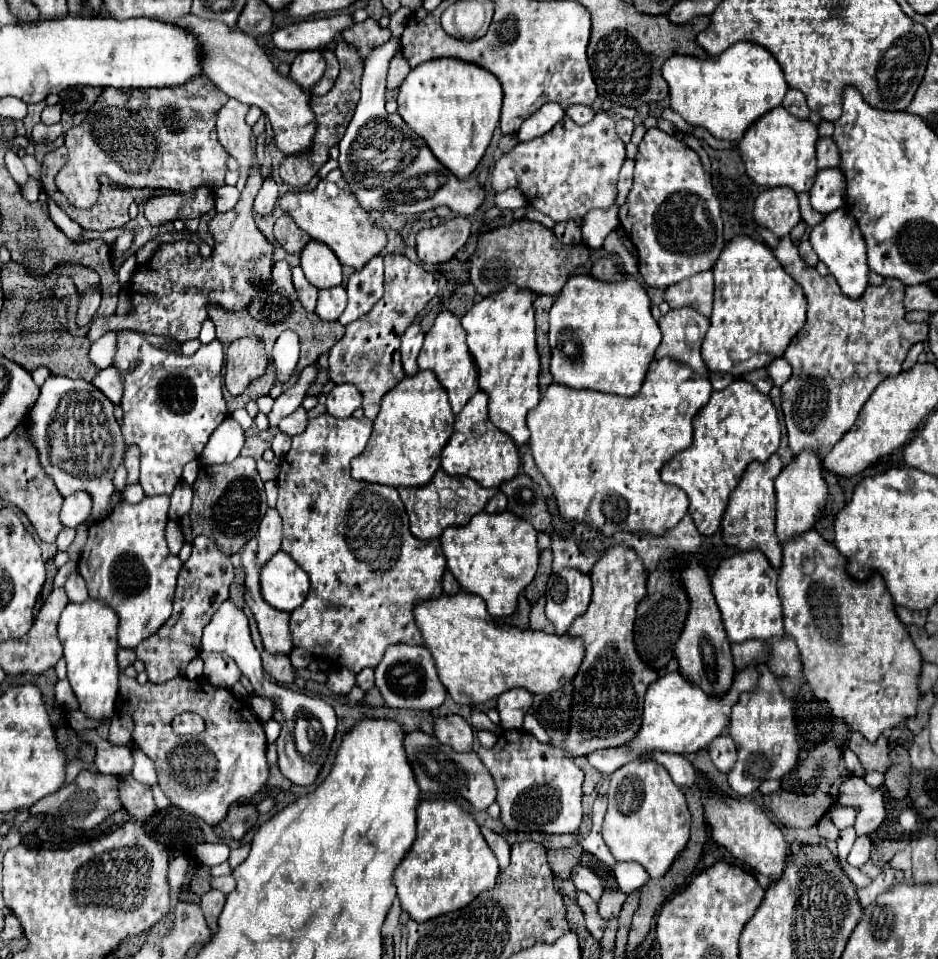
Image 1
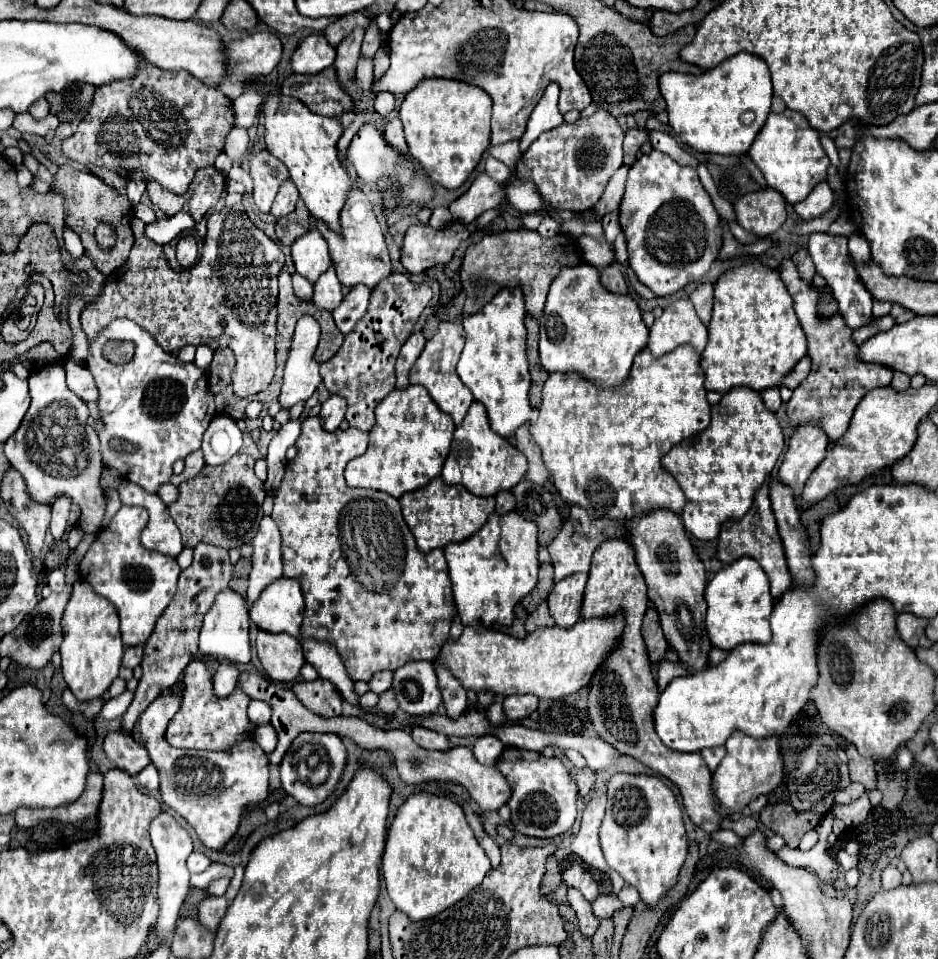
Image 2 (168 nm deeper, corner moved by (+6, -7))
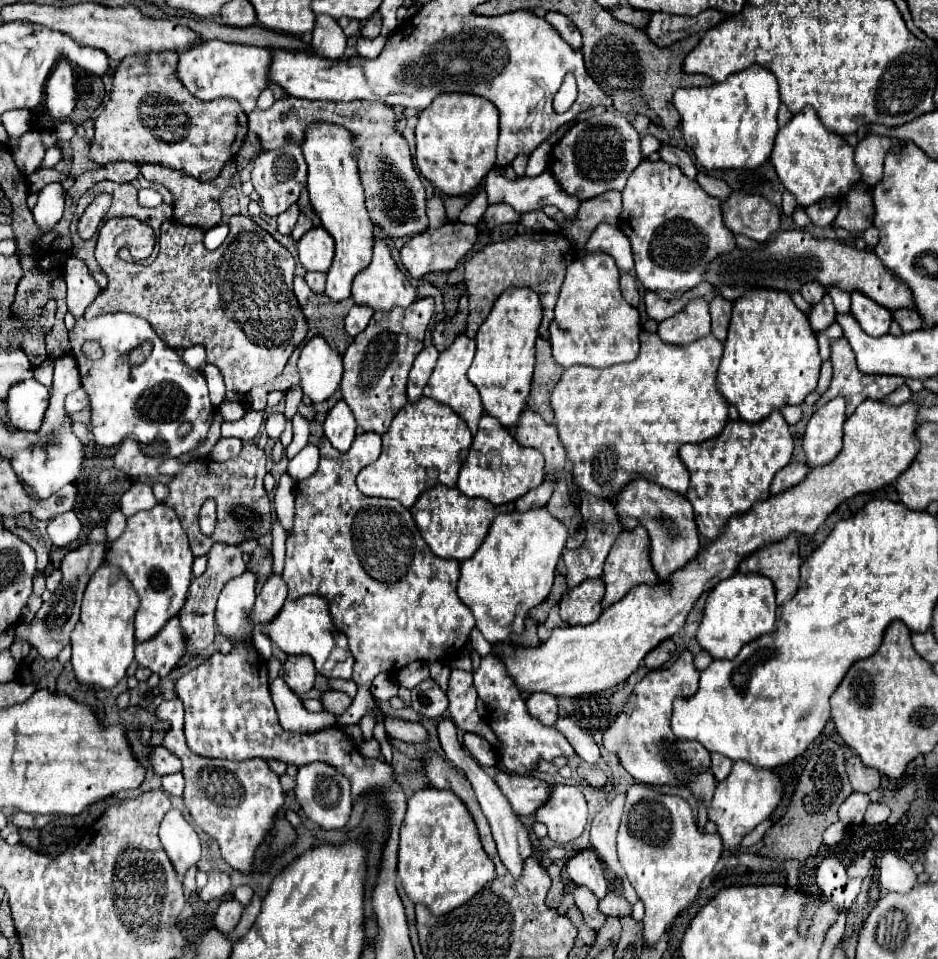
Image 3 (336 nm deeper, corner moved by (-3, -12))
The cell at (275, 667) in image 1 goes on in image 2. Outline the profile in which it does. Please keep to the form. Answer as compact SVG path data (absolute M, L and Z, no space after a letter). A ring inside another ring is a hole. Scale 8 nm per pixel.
M317 678L313 682L299 682L299 684L295 684L293 692L303 702L303 706L311 708L319 716L341 714L343 698L341 698L339 690L323 678Z

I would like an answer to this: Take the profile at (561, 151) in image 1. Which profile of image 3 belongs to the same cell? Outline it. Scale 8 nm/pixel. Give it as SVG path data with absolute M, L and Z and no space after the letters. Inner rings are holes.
M606 111L602 115L594 115L592 119L578 121L564 139L568 141L556 145L550 155L548 171L552 171L568 195L580 201L592 199L610 189L622 191L628 175L632 175L640 163L640 135L628 117L618 111Z

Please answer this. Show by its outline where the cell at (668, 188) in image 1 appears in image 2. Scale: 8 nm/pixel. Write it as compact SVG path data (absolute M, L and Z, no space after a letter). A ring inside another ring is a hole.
M651 150L649 154L643 154L631 168L627 176L625 194L619 206L619 222L621 230L627 240L627 252L629 252L629 264L633 272L637 274L639 282L645 284L655 296L669 296L687 286L689 282L701 280L709 266L715 262L719 248L723 244L721 226L719 226L719 214L705 192L703 184L699 182L697 170L691 166L681 166L675 160L671 160L667 154L659 150Z

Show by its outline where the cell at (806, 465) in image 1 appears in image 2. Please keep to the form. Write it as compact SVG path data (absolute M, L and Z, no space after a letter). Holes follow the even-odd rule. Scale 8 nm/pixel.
M815 422L801 424L789 440L789 448L785 452L777 478L783 484L791 486L793 492L797 494L805 486L811 472L823 462L827 446L829 438L819 424Z

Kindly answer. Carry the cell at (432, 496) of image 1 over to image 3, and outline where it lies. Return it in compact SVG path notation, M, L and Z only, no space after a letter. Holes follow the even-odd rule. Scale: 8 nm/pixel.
M436 485L436 487L424 491L410 511L418 513L418 509L426 509L430 513L430 517L432 517L430 527L422 531L422 537L428 543L428 547L432 549L432 553L436 557L442 557L442 559L464 561L464 559L470 559L474 555L474 551L482 545L482 541L484 541L484 537L486 537L486 533L490 529L492 519L498 513L512 513L514 503L492 507L484 499L468 499L456 487Z

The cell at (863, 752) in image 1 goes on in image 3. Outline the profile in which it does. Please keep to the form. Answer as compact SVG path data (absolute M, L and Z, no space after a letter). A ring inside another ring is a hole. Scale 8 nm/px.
M854 755L854 757L850 757L846 761L846 771L850 775L850 783L852 783L854 791L870 793L870 791L880 787L880 773L876 769L872 769L872 767L862 765L858 755Z

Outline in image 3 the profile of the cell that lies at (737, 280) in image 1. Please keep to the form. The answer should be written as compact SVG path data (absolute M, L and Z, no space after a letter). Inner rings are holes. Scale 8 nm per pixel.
M756 287L748 291L744 299L736 299L732 307L732 319L728 337L724 341L724 355L718 367L716 389L728 399L728 403L736 405L744 421L762 421L774 407L778 409L788 403L800 405L804 397L816 389L820 363L816 333L812 331L808 317L794 305L790 295L786 291L764 291L764 287Z

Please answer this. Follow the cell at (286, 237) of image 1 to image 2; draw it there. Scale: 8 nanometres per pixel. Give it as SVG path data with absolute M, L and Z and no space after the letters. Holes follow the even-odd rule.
M299 198L297 208L289 216L277 220L277 238L281 240L281 244L291 246L309 228L311 228L311 214L309 214L307 206L303 204L303 200Z

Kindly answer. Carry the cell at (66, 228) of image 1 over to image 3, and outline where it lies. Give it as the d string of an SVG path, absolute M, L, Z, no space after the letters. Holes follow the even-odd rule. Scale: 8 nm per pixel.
M70 255L64 265L64 279L68 285L68 311L74 319L82 319L86 307L92 299L96 299L96 295L100 295L102 289L90 275L86 263L74 255Z

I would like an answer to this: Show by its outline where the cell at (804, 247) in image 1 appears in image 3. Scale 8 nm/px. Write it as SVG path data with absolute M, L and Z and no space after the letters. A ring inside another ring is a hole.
M806 283L804 287L800 287L800 295L810 303L810 305L816 305L822 297L824 297L826 289L820 287L820 283Z

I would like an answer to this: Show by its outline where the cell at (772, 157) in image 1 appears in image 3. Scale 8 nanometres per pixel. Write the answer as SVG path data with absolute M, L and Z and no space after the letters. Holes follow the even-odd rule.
M804 107L784 127L778 129L770 161L784 187L802 207L826 197L842 199L860 179L860 173L854 165L854 147L850 147L844 137L826 131L812 107Z

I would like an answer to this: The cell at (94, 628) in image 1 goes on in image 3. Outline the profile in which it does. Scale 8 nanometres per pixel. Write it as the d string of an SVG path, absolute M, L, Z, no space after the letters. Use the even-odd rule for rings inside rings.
M102 565L90 579L84 599L80 621L72 631L72 667L82 685L116 687L134 661L134 613L138 595L116 567Z

